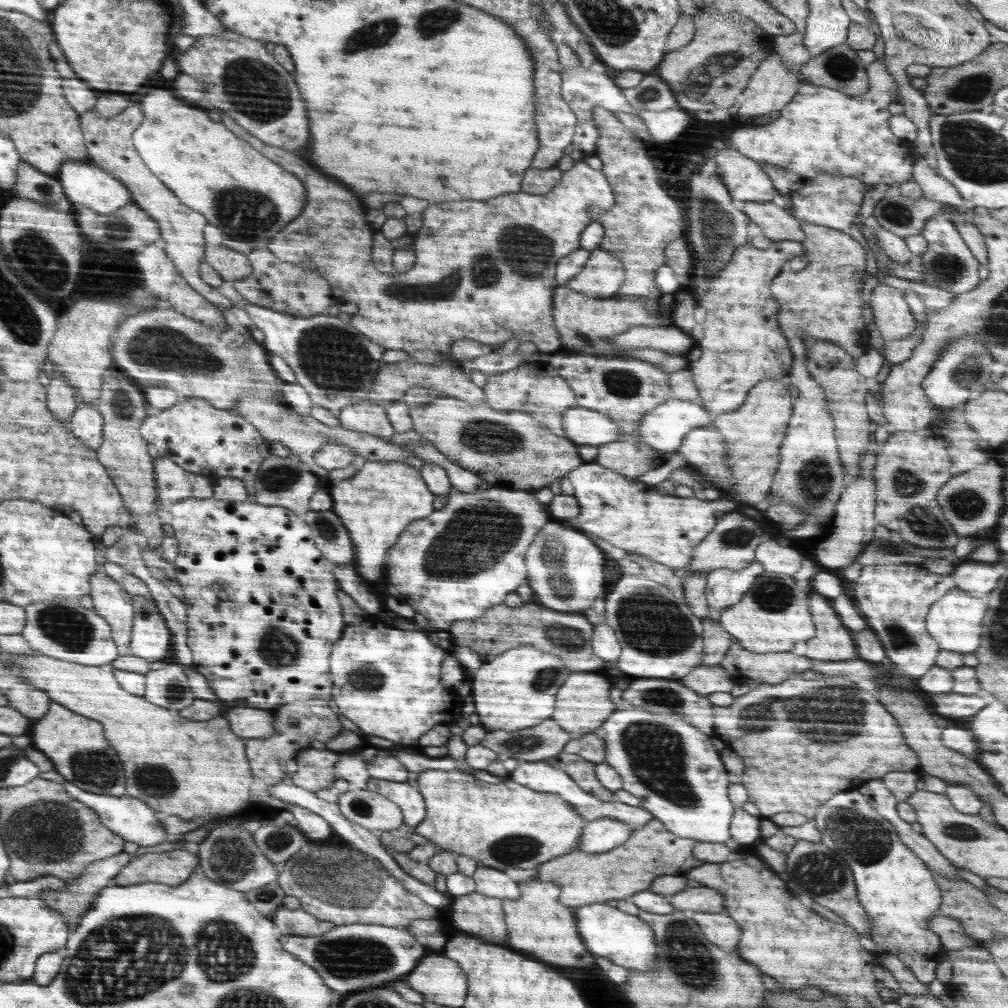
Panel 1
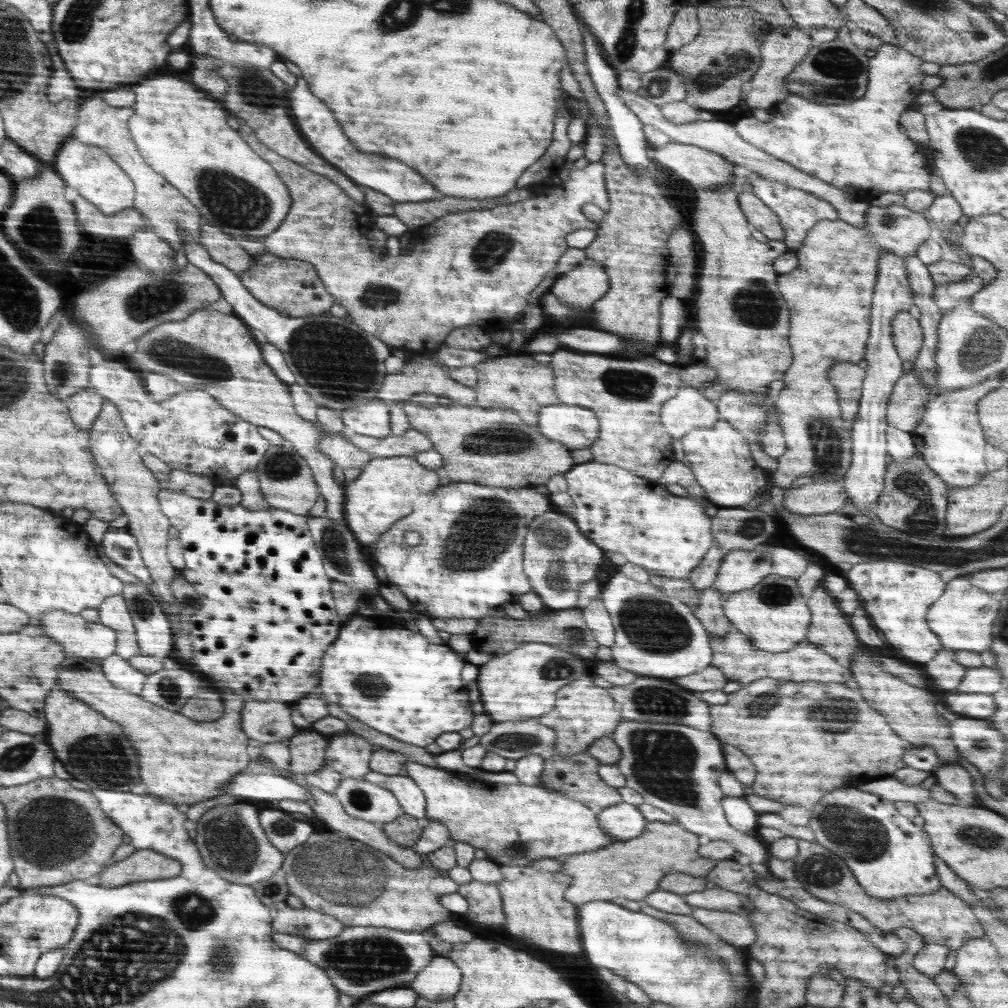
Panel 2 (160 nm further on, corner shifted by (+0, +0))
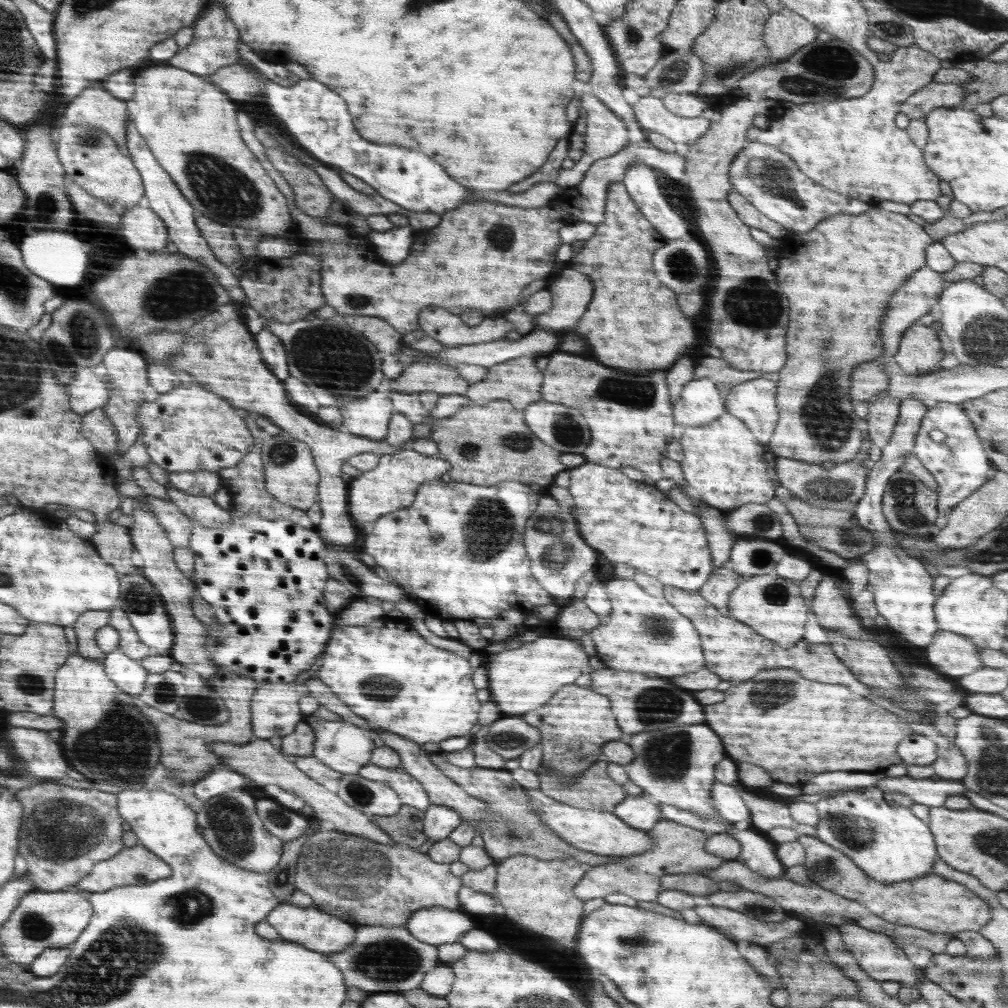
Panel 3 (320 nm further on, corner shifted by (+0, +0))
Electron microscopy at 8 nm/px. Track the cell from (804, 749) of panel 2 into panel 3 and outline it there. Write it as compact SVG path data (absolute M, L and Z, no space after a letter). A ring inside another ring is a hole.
M776 668L758 672L752 680L730 686L724 692L724 702L708 706L708 726L720 736L724 750L740 760L766 768L772 778L798 778L836 770L880 770L900 764L896 754L898 742L912 734L912 728L896 714L876 706L868 698L852 694L840 684L820 684L800 678L796 669Z

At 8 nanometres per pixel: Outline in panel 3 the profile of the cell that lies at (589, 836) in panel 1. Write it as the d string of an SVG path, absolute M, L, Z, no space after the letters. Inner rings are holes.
M645 794L627 796L614 807L612 813L618 819L622 819L629 827L644 830L644 832L649 832L661 820L661 810L658 804Z

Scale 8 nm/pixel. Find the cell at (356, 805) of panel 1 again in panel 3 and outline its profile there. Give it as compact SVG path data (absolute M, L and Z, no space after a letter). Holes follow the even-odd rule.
M357 773L343 774L336 782L336 793L344 802L367 817L374 815L392 816L403 805L399 794L384 783L363 778Z

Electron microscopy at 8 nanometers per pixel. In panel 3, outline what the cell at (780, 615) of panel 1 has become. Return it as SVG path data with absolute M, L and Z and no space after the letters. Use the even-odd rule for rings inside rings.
M776 572L742 579L732 590L728 601L728 612L732 618L747 624L753 631L782 648L790 648L804 640L805 626L811 620L810 608L800 596L799 582L782 577Z

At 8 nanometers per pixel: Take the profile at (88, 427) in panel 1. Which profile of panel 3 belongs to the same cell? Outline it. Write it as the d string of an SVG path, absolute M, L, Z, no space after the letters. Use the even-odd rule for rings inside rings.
M91 368L78 371L66 390L70 394L71 408L84 416L91 410L103 407L109 399L109 390Z

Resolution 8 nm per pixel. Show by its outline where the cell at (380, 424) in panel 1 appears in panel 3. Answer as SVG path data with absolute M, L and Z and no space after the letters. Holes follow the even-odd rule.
M371 392L356 404L346 404L342 414L342 426L347 432L370 440L384 439L394 416L390 392Z

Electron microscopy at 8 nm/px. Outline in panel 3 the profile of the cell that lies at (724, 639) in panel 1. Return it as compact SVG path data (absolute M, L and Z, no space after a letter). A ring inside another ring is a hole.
M724 566L717 568L702 585L699 594L710 604L713 604L723 615L731 616L728 612L728 601L732 590L739 585L741 576Z

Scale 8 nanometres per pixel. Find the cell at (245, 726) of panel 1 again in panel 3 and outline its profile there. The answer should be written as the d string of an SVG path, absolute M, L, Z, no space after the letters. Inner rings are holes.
M300 680L294 683L264 683L257 686L251 700L251 724L255 729L256 739L273 742L292 734L298 722L303 720L299 701L311 693L308 687L309 682Z

